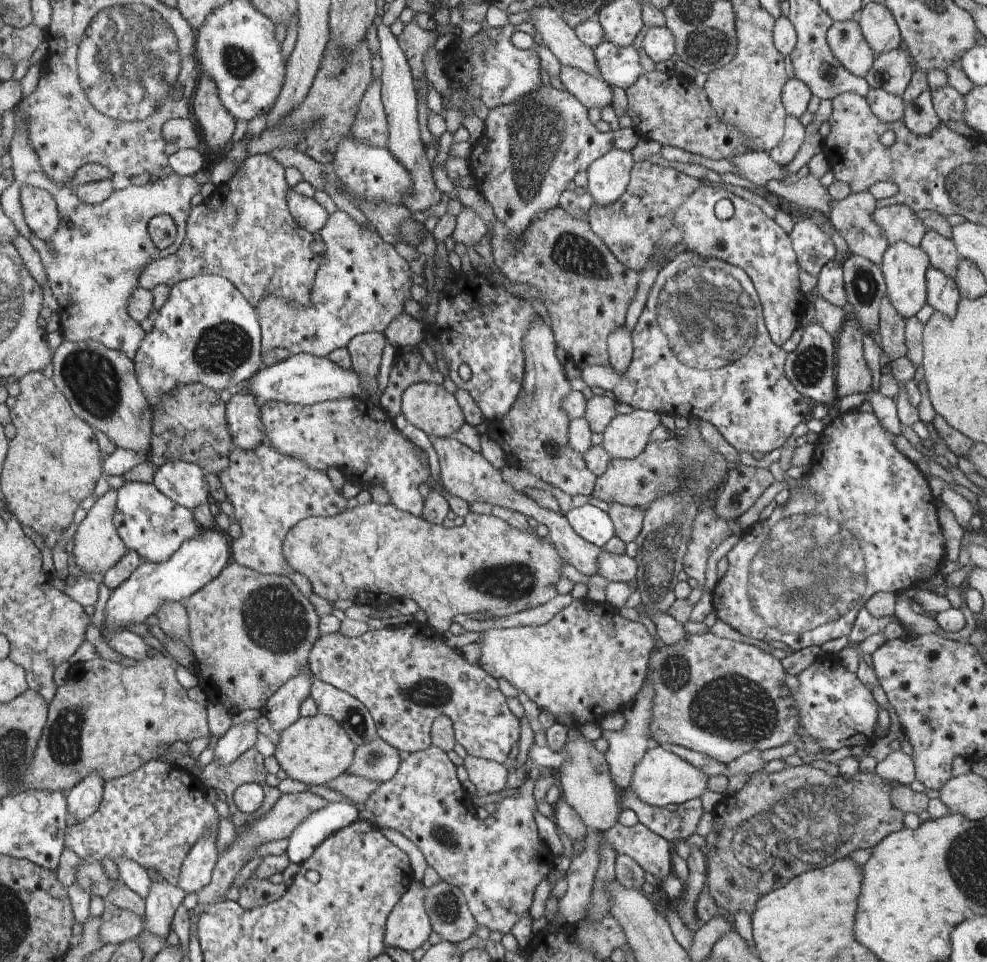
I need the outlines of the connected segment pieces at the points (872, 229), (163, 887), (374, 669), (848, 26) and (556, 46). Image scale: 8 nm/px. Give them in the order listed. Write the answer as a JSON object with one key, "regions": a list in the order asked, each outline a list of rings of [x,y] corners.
{"regions":[[[[869,191],[852,193],[840,201],[833,200],[830,203],[829,219],[834,228],[837,228],[838,232],[847,240],[848,246],[854,254],[863,256],[880,267],[889,243],[886,234],[883,234],[880,226],[872,218],[872,214],[877,209],[876,201]]],[[[166,880],[153,882],[145,900],[143,930],[166,940],[174,912],[187,895],[182,888],[169,885]]],[[[419,622],[404,626],[389,626],[369,630],[362,636],[349,638],[340,631],[322,635],[309,654],[309,670],[312,677],[326,684],[349,692],[366,705],[377,724],[377,736],[392,748],[404,752],[420,752],[432,745],[432,726],[438,716],[448,716],[455,729],[455,741],[461,744],[468,755],[482,757],[504,764],[512,746],[520,738],[520,722],[508,710],[506,698],[498,688],[498,682],[490,678],[480,664],[470,664],[460,652],[448,648],[432,627],[420,626]]],[[[857,18],[846,22],[833,22],[826,40],[832,54],[856,76],[865,77],[872,68],[876,54],[866,42]]],[[[538,6],[530,10],[530,16],[529,27],[536,30],[537,40],[544,42],[561,64],[580,68],[590,76],[603,80],[594,49],[578,38],[561,14],[557,14],[552,7]]]]}

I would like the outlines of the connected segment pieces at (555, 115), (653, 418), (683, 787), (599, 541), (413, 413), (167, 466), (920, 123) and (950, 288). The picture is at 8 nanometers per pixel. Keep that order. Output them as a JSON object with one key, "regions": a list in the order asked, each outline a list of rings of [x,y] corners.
{"regions":[[[[540,84],[538,90],[526,94],[524,99],[490,110],[484,124],[484,136],[473,144],[473,154],[468,159],[469,174],[474,178],[476,188],[484,194],[492,207],[496,218],[502,220],[508,228],[512,238],[520,238],[540,212],[558,206],[562,192],[574,180],[578,170],[587,170],[594,160],[601,158],[612,148],[630,151],[640,139],[633,127],[610,130],[606,134],[598,132],[588,120],[586,106],[573,93],[558,90],[550,84]]],[[[634,409],[631,414],[618,414],[603,432],[602,445],[611,458],[633,459],[640,456],[650,434],[660,422],[660,413]]],[[[656,745],[648,749],[638,766],[634,768],[631,788],[638,798],[652,806],[665,807],[668,804],[682,804],[686,801],[701,798],[707,789],[707,774],[694,768],[689,761],[679,757],[665,746]]],[[[590,503],[572,507],[566,515],[566,523],[567,527],[572,527],[579,534],[583,542],[591,542],[600,548],[617,535],[617,524],[610,515]]],[[[426,381],[411,384],[404,391],[401,411],[410,424],[423,429],[428,437],[452,437],[466,422],[448,389]]],[[[174,460],[162,463],[155,470],[153,484],[170,500],[191,511],[214,501],[208,481],[204,480],[200,466],[194,462]]],[[[930,89],[924,90],[916,99],[905,104],[905,125],[918,136],[930,134],[941,123],[932,102]]],[[[932,266],[926,271],[927,303],[948,318],[954,318],[959,303],[959,288],[955,279]]]]}

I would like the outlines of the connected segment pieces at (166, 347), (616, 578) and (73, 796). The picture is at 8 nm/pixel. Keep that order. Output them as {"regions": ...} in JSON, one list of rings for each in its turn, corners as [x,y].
{"regions":[[[[195,275],[170,287],[168,300],[159,308],[152,331],[146,334],[137,356],[133,359],[138,380],[144,389],[146,400],[149,400],[151,410],[162,402],[162,396],[166,392],[172,392],[178,386],[200,383],[216,392],[233,391],[248,382],[258,370],[266,368],[266,364],[262,362],[260,314],[259,306],[250,304],[241,289],[223,276]]],[[[603,549],[598,556],[598,572],[608,582],[630,582],[634,580],[640,571],[635,559],[630,558],[626,553],[612,554]]],[[[90,772],[86,779],[77,783],[69,791],[70,814],[76,818],[77,822],[82,822],[96,812],[102,800],[104,785],[104,780],[100,778],[98,772]]]]}

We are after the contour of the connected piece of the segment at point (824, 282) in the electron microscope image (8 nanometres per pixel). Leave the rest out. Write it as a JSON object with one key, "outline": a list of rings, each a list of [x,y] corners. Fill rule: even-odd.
{"outline":[[[832,259],[818,273],[816,290],[830,304],[842,308],[848,302],[843,278],[843,265]]]}

